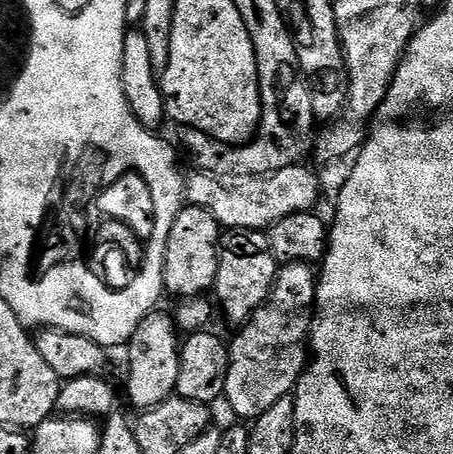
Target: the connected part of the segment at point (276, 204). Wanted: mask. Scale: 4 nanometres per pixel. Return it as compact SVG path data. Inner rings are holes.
M304 163L293 164L262 176L234 176L228 180L220 176L193 170L185 181L185 199L192 207L207 210L221 223L222 229L267 230L275 222L296 212L312 212L321 196L321 180L305 168Z

